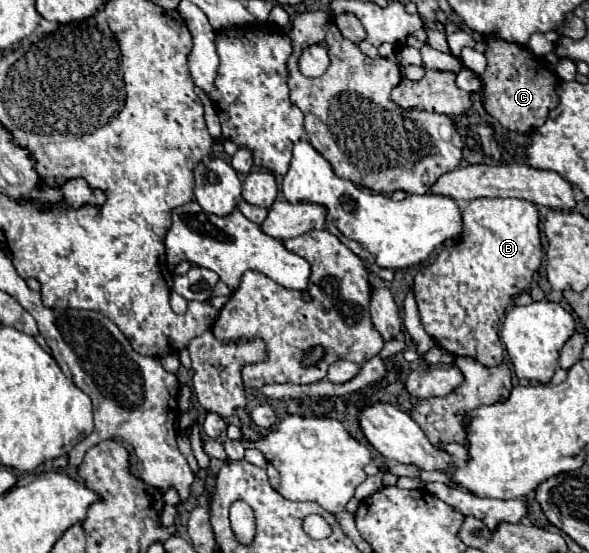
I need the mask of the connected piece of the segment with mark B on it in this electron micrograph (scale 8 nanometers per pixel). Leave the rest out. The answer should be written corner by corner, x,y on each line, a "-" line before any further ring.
476,198
462,212
462,240
446,244
432,264
422,268
414,278
414,292
420,322
440,348
454,356
472,356
484,366
498,366
504,358
498,326
514,294
530,288
534,272
542,262
542,244
538,228
538,210
532,202
520,198

